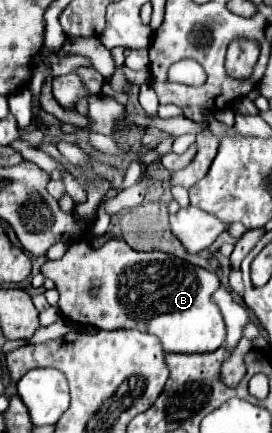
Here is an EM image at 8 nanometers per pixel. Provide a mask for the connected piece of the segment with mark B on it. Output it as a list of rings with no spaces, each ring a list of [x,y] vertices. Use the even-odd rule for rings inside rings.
[[[109,240],[101,248],[93,248],[87,241],[74,242],[67,248],[65,256],[53,262],[45,262],[41,272],[51,278],[61,294],[57,306],[63,316],[77,324],[91,324],[101,330],[111,330],[111,318],[117,318],[117,328],[137,328],[145,330],[161,340],[165,352],[177,354],[203,354],[217,350],[225,340],[225,322],[219,308],[211,302],[211,294],[219,288],[219,278],[193,266],[185,260],[179,260],[163,252],[137,252],[127,246],[123,240]],[[99,286],[95,298],[87,296],[87,290]]]

